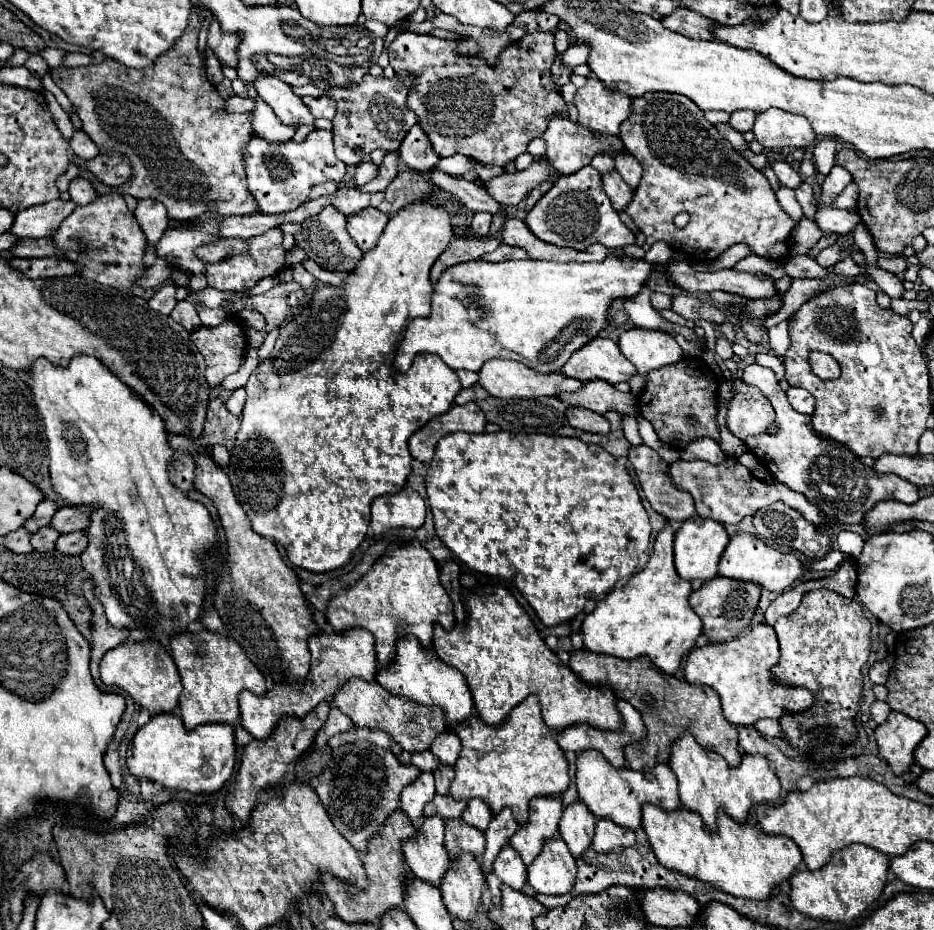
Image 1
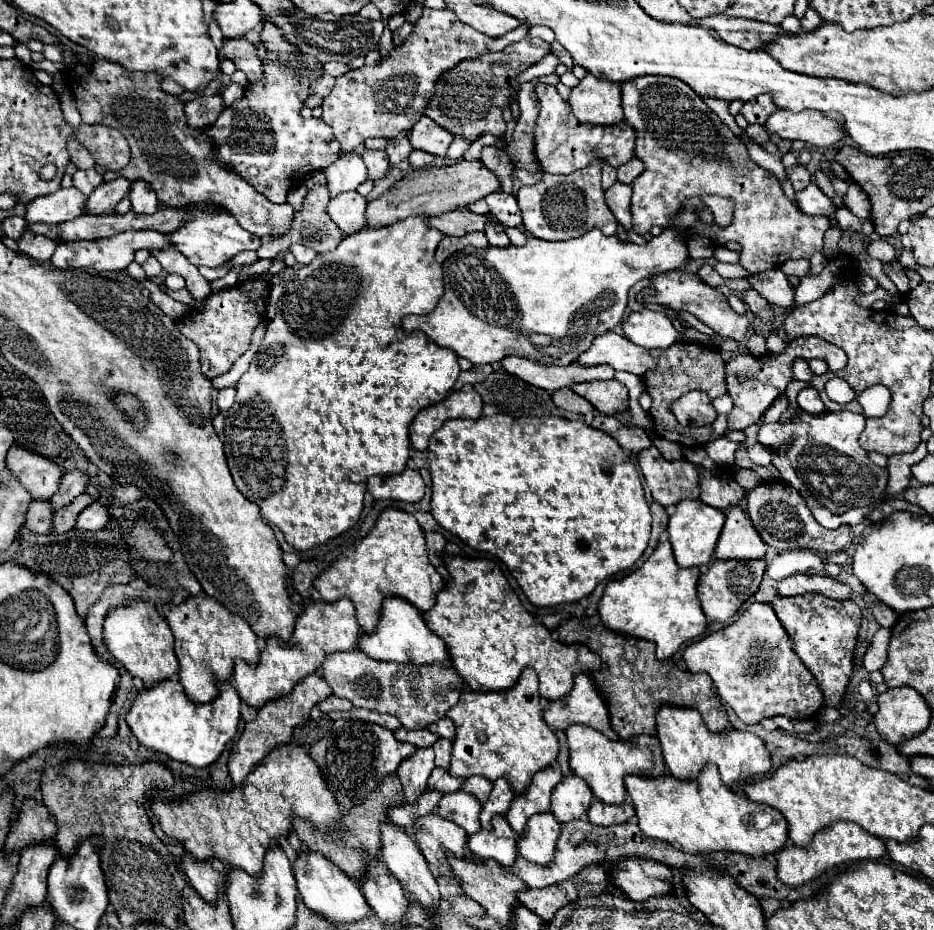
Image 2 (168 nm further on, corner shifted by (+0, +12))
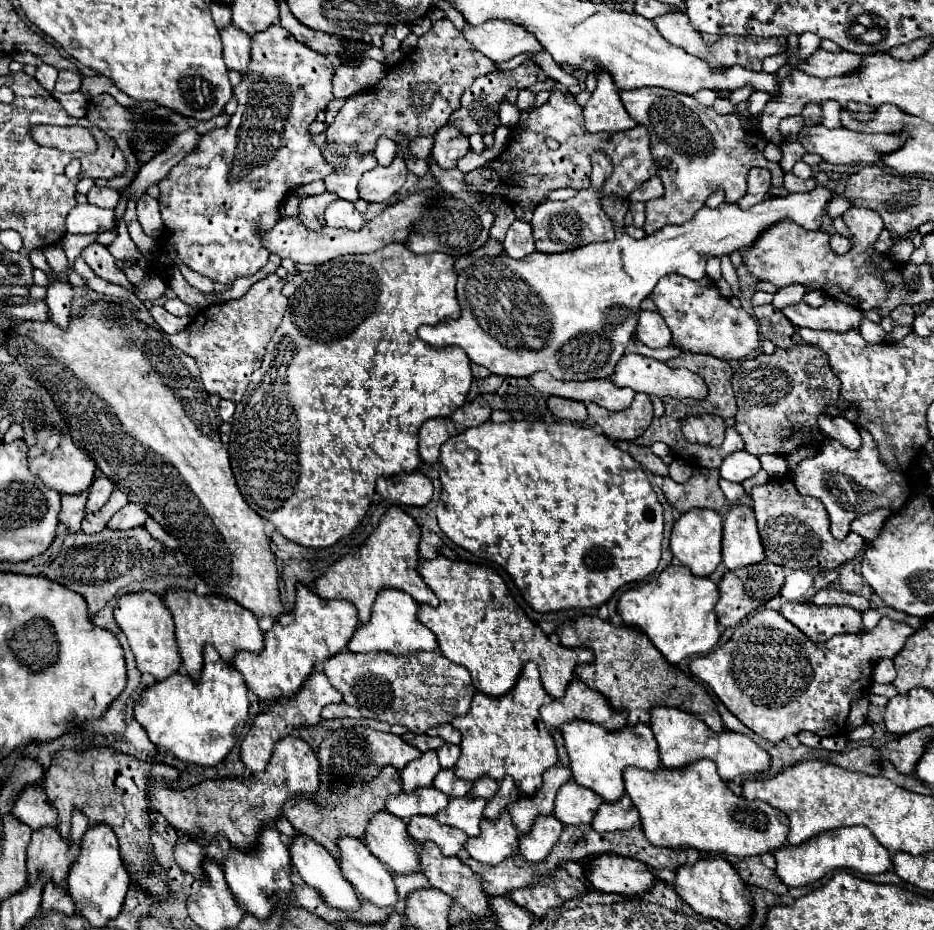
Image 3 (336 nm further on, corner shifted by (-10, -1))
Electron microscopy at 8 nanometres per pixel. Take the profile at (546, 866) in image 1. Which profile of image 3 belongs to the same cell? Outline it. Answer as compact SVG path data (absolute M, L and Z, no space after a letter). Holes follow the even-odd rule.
M553 814L537 816L537 820L533 822L533 828L521 834L519 852L531 862L545 860L545 856L557 844L561 830L563 830L563 824Z

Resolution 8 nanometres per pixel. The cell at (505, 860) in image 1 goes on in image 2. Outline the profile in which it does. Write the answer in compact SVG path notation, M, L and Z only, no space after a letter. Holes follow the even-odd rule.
M495 817L491 831L479 831L469 835L467 847L477 861L495 859L503 867L511 867L517 859L517 835L505 821L505 817Z

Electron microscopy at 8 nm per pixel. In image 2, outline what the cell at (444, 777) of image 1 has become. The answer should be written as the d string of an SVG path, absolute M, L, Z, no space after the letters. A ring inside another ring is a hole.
M437 739L437 743L433 745L435 749L435 765L441 769L449 769L449 761L451 761L451 741L447 739Z

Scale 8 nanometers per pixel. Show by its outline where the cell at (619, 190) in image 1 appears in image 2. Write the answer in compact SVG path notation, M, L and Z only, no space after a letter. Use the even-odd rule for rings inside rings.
M613 183L605 191L605 199L617 221L625 227L625 231L633 231L633 221L631 221L631 185L627 183Z

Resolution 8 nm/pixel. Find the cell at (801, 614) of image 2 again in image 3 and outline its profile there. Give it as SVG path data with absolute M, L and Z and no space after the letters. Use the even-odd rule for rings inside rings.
M787 602L783 604L781 614L789 622L793 622L805 636L813 638L813 642L825 642L833 634L857 634L863 630L861 614L849 606L815 606L811 602Z

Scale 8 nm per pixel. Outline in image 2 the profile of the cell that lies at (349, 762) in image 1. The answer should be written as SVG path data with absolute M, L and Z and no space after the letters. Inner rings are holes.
M339 719L331 725L331 731L311 747L311 759L319 765L321 777L327 783L329 791L335 795L339 807L343 811L351 811L363 797L371 795L381 787L387 775L393 775L397 767L409 759L417 749L409 743L399 743L393 731L365 723L365 721L349 721Z

